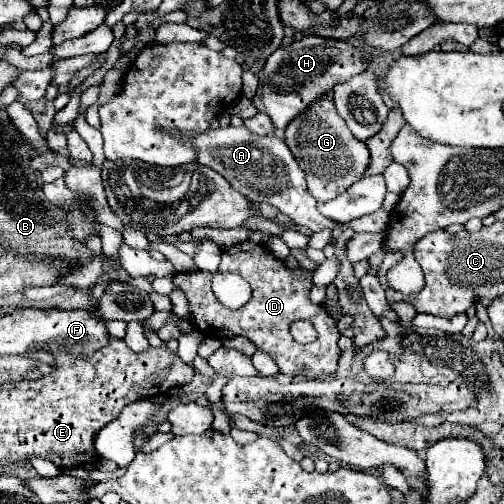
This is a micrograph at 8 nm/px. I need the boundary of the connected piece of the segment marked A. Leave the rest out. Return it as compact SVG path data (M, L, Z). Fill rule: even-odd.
M245 126L233 128L217 128L217 130L205 130L203 134L193 134L191 146L197 152L197 162L213 168L223 178L229 178L241 194L247 198L253 198L253 202L267 202L275 208L279 208L285 216L289 216L293 222L307 226L311 232L323 230L323 228L335 228L337 222L329 220L319 214L317 200L309 194L305 184L305 174L299 170L293 154L289 152L287 144L279 136L257 136L249 132Z

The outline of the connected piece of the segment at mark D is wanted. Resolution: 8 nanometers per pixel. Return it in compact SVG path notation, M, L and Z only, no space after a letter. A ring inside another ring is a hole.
M239 242L221 250L221 264L219 272L237 272L251 284L251 300L241 306L239 310L225 308L211 290L211 272L197 270L197 272L177 272L173 282L181 288L189 300L191 318L197 330L211 338L231 338L233 334L249 338L259 350L265 350L279 366L279 370L287 376L305 376L305 378L323 378L331 376L337 370L339 360L339 346L337 338L339 332L335 328L335 320L327 314L325 306L311 304L309 290L311 290L311 274L305 280L293 276L289 266L275 258L263 244L255 242ZM293 320L311 320L319 338L311 344L299 344L289 334L289 324Z

